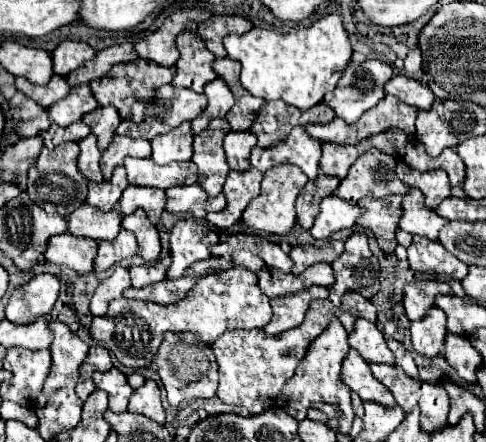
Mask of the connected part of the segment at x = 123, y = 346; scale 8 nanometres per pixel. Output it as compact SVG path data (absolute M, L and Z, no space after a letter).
M234 267L222 273L212 273L202 277L192 291L188 291L182 303L174 305L154 305L136 299L114 299L108 305L104 317L94 317L90 325L90 335L110 349L118 361L128 369L150 367L164 333L194 333L202 343L214 343L222 333L230 329L262 329L270 321L272 309L270 299L262 295L258 287L258 277L244 267Z

